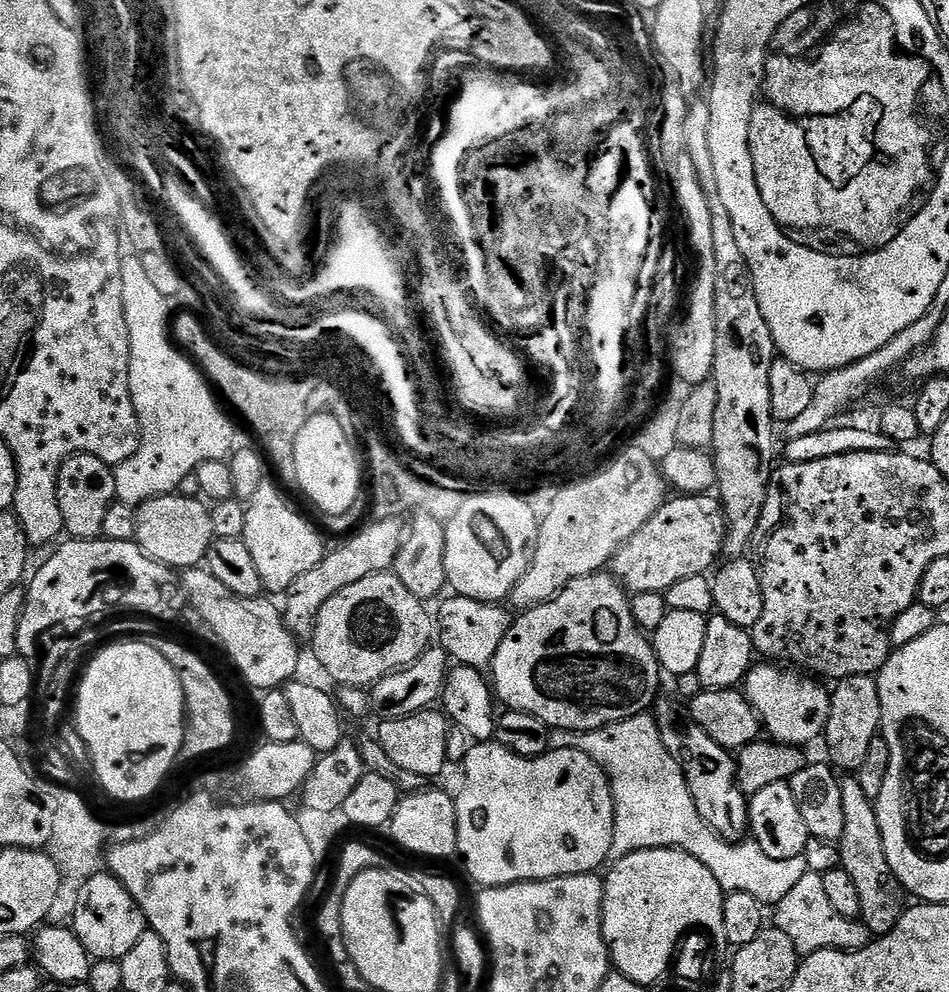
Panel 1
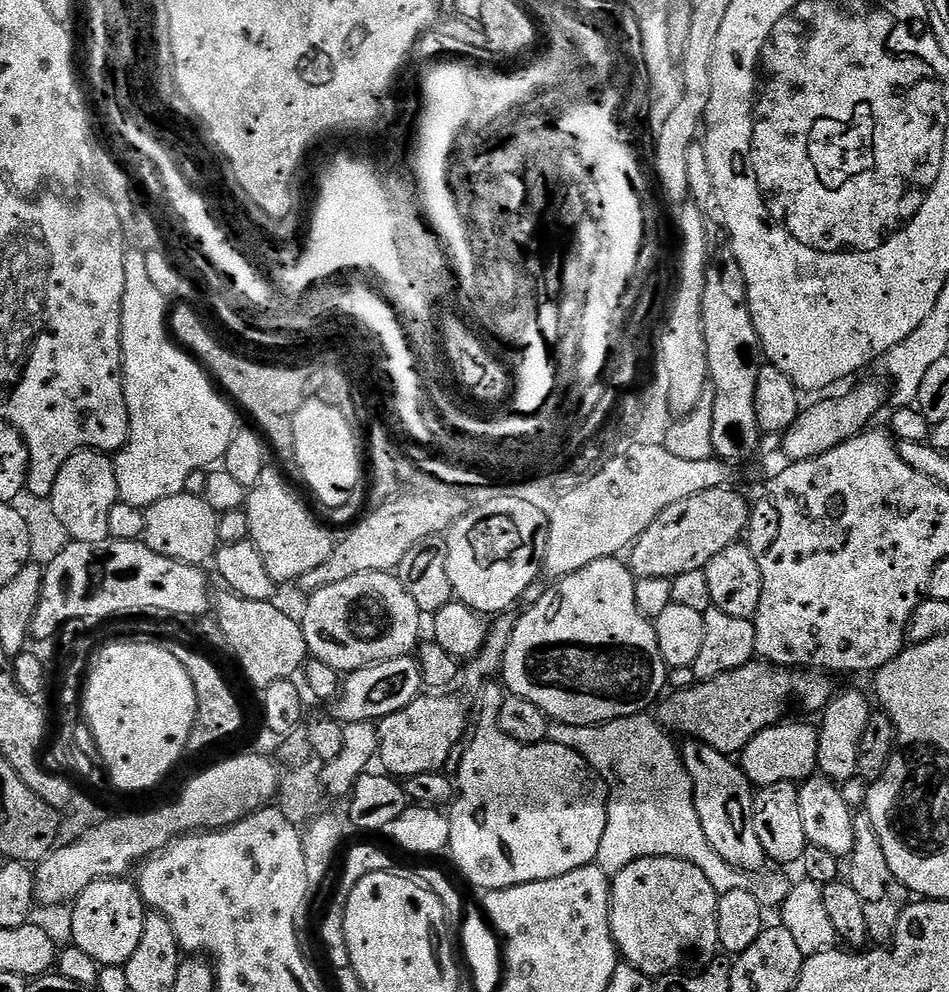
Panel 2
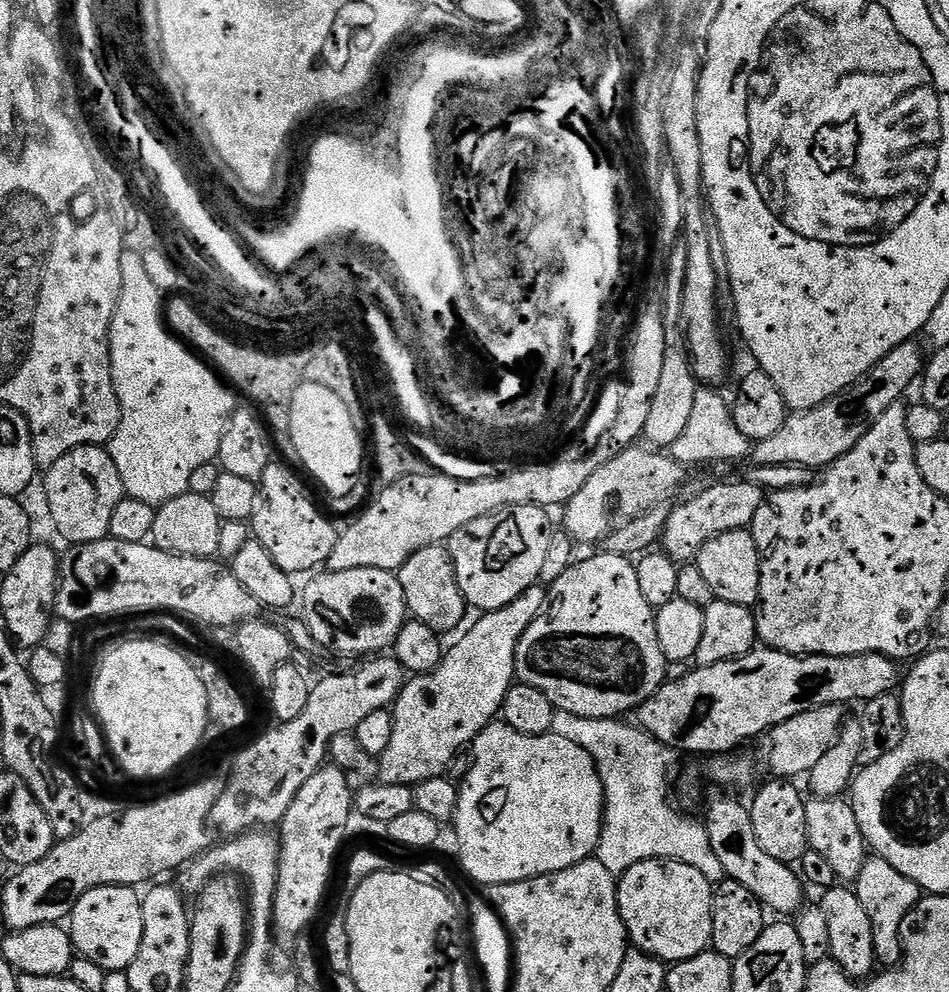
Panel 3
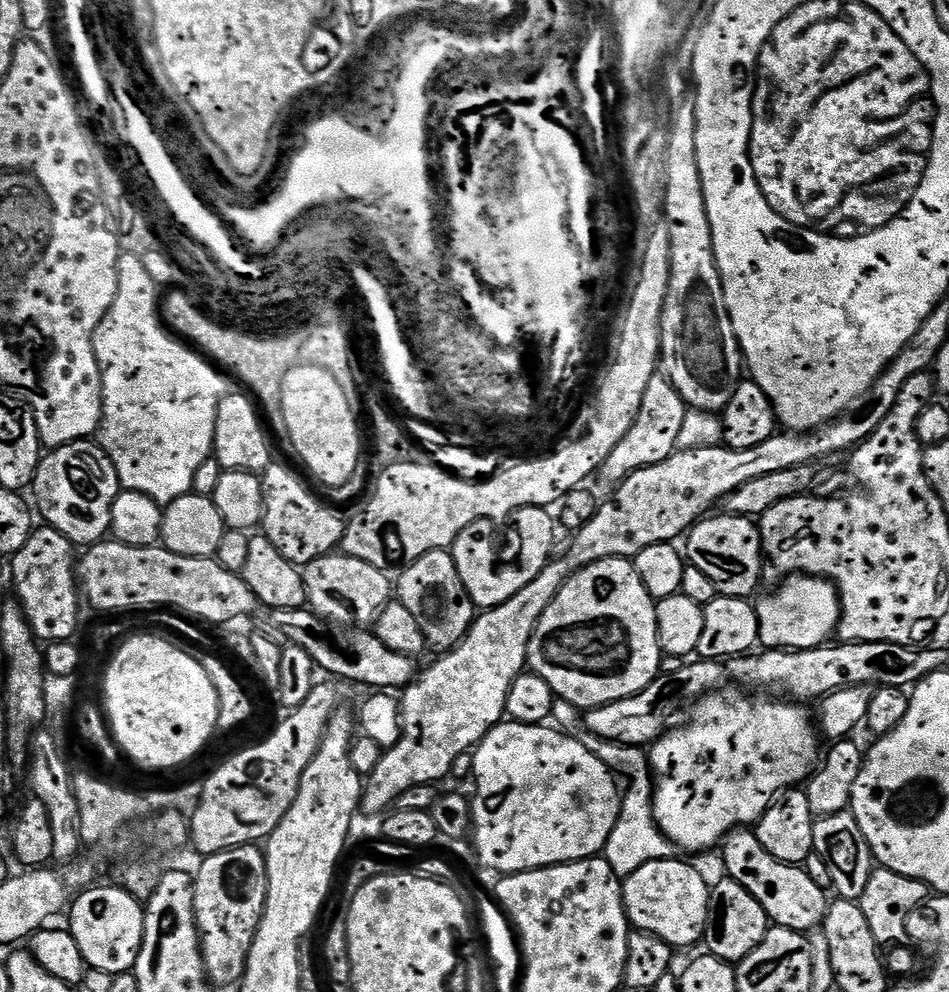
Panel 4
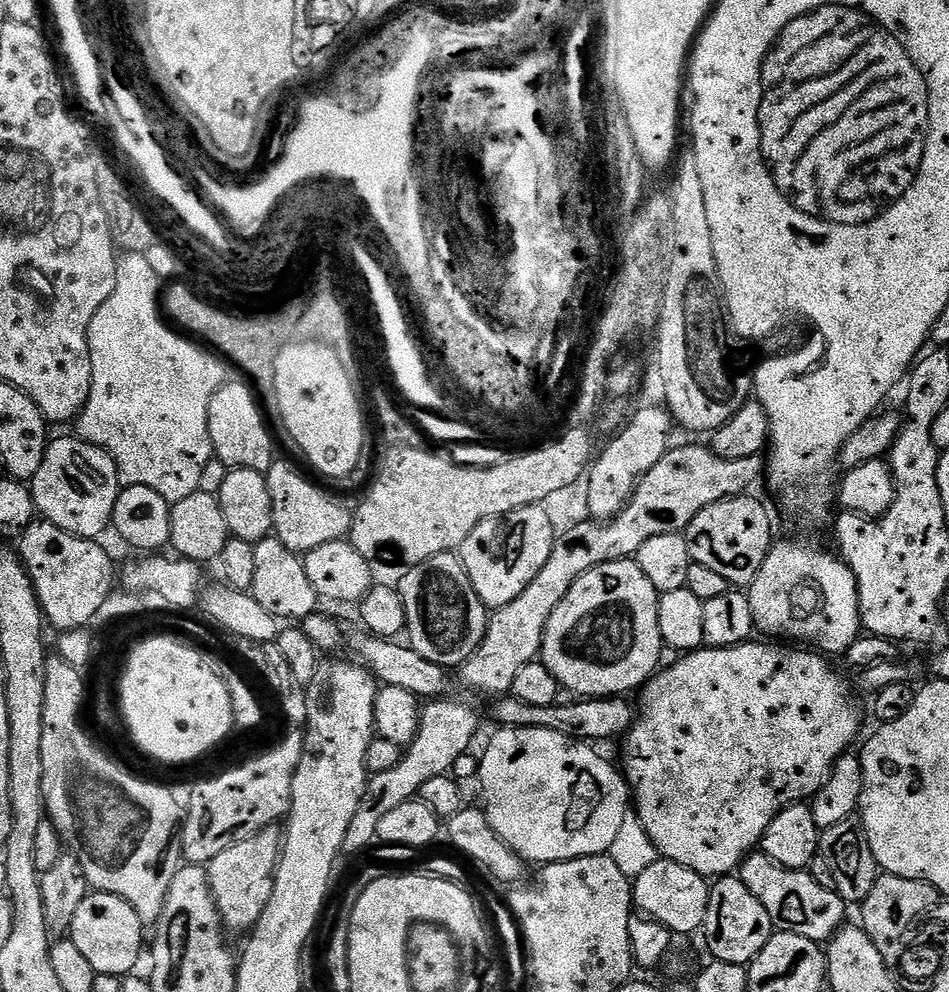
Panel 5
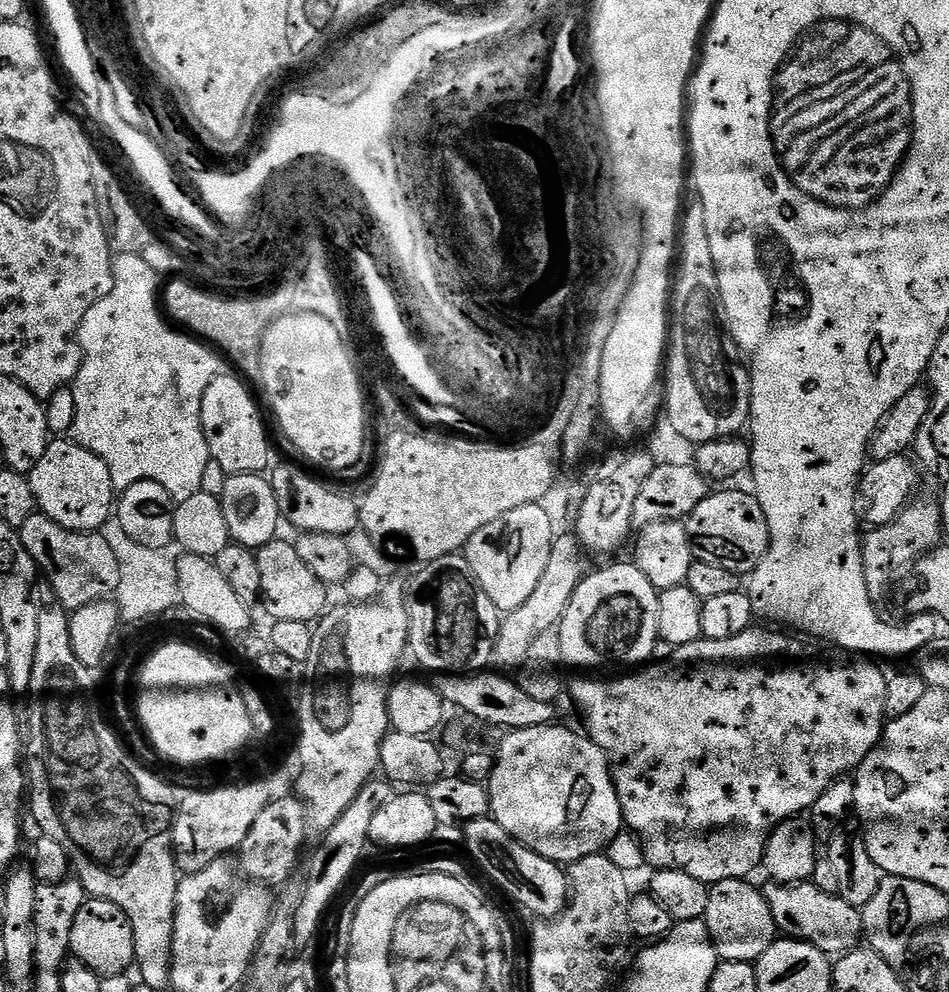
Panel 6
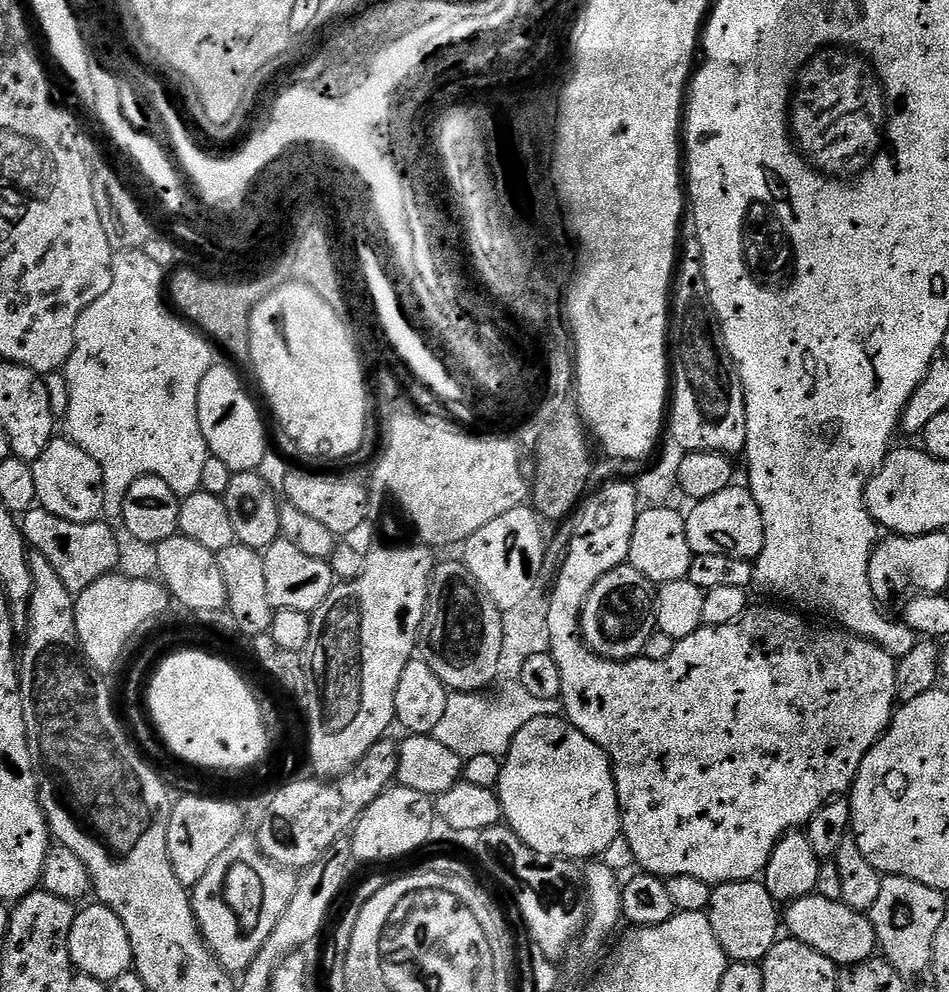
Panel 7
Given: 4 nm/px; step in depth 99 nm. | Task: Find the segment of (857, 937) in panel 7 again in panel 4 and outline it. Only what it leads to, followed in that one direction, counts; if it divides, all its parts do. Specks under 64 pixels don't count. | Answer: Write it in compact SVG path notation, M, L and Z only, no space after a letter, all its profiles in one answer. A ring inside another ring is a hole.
M737 828L736 831L728 833L722 841L722 855L725 873L734 882L750 890L754 898L758 898L762 910L766 910L769 921L775 927L807 934L823 925L830 903L829 893L820 889L803 867L778 862L774 854L766 854L755 831Z

